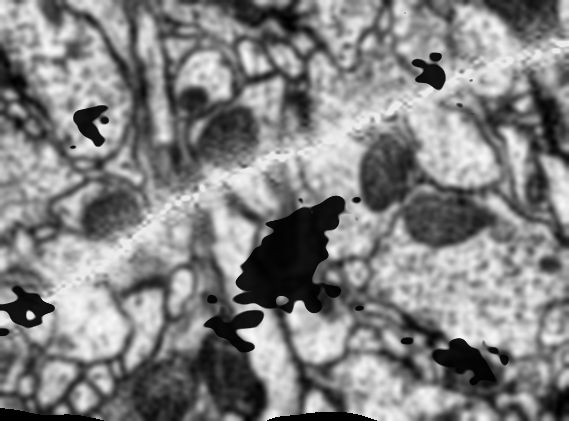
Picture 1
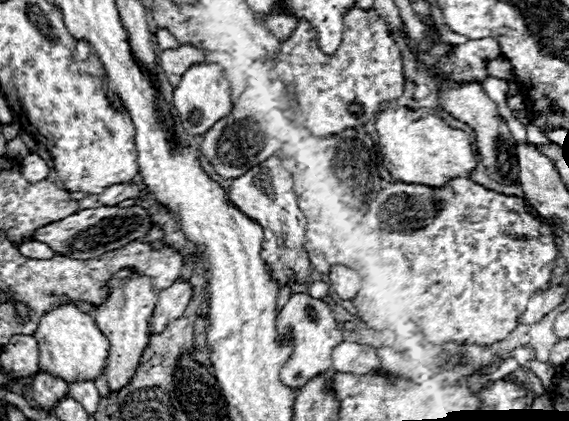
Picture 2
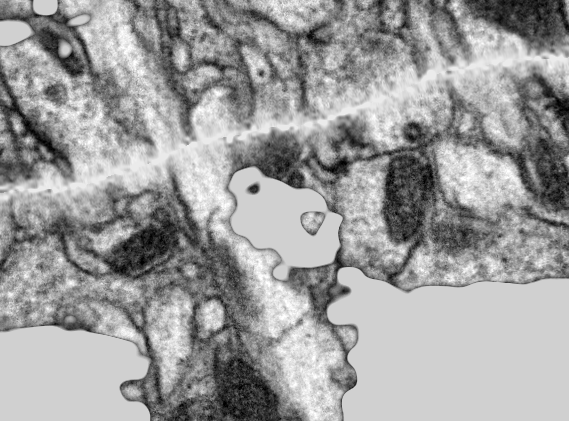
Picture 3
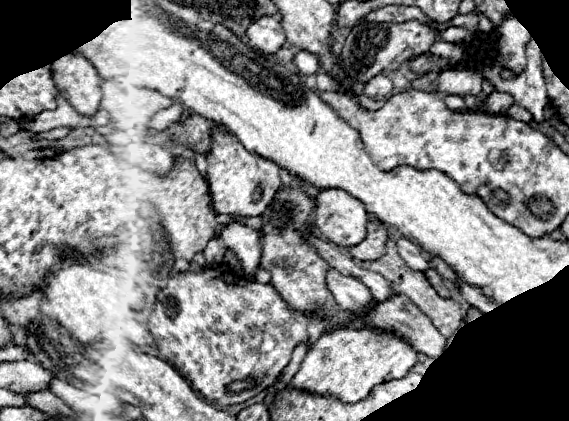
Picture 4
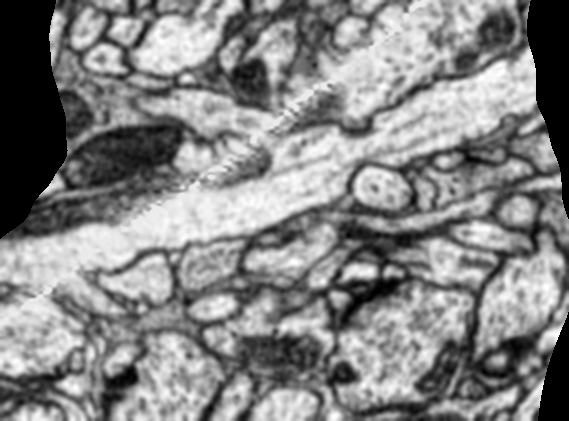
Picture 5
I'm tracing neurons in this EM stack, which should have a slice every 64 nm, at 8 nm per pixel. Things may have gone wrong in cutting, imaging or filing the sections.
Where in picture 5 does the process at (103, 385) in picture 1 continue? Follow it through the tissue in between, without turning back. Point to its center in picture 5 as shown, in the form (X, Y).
(105, 58)

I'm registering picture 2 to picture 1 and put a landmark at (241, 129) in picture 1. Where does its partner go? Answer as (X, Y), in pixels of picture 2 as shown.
(246, 139)

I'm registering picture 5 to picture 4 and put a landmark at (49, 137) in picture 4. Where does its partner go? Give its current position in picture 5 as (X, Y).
(107, 350)

